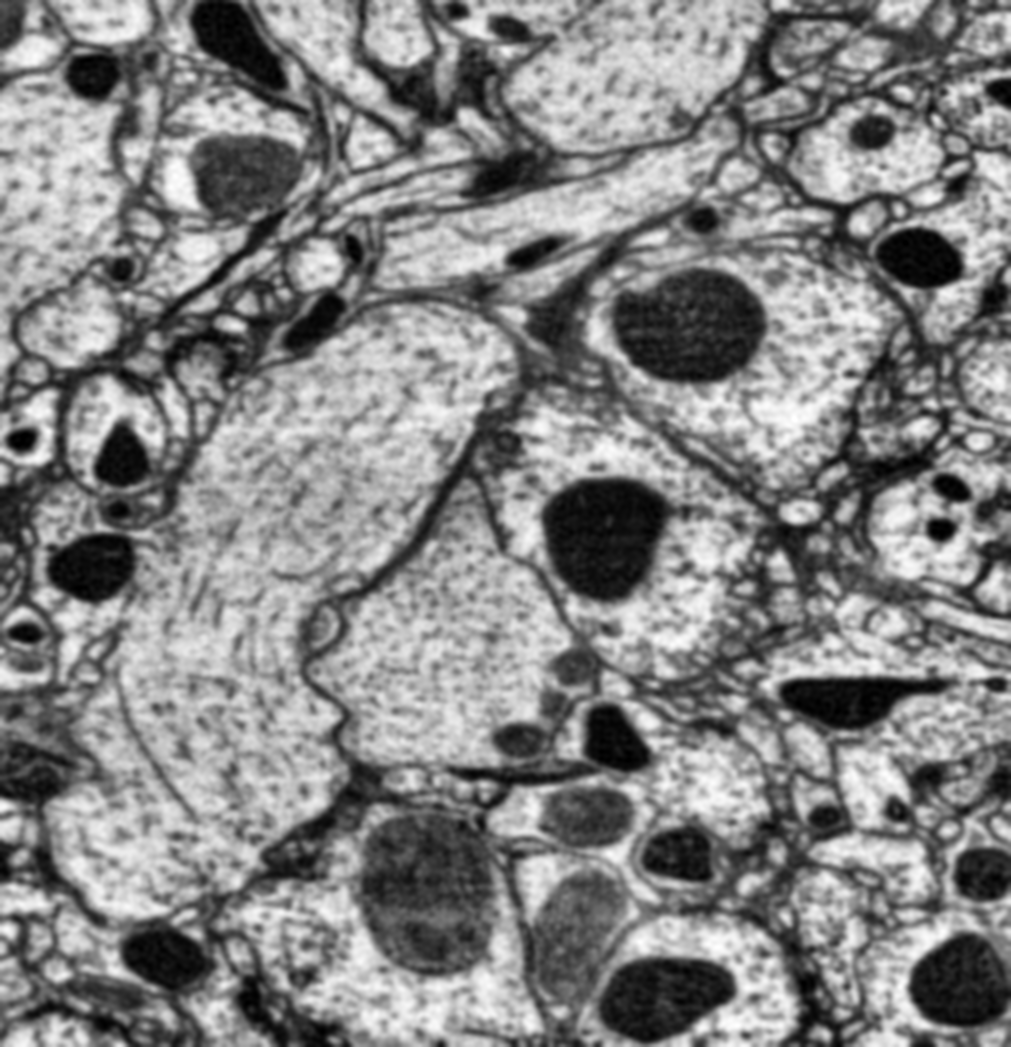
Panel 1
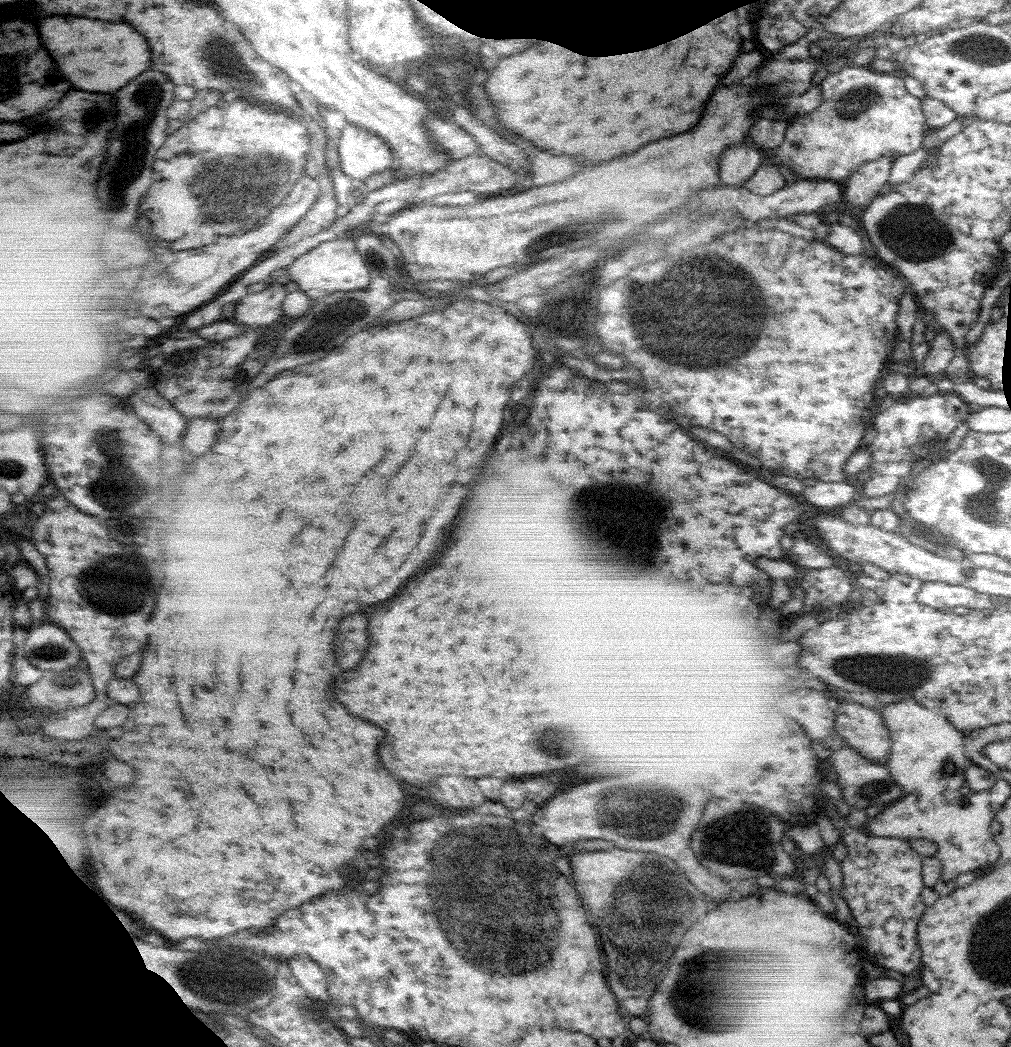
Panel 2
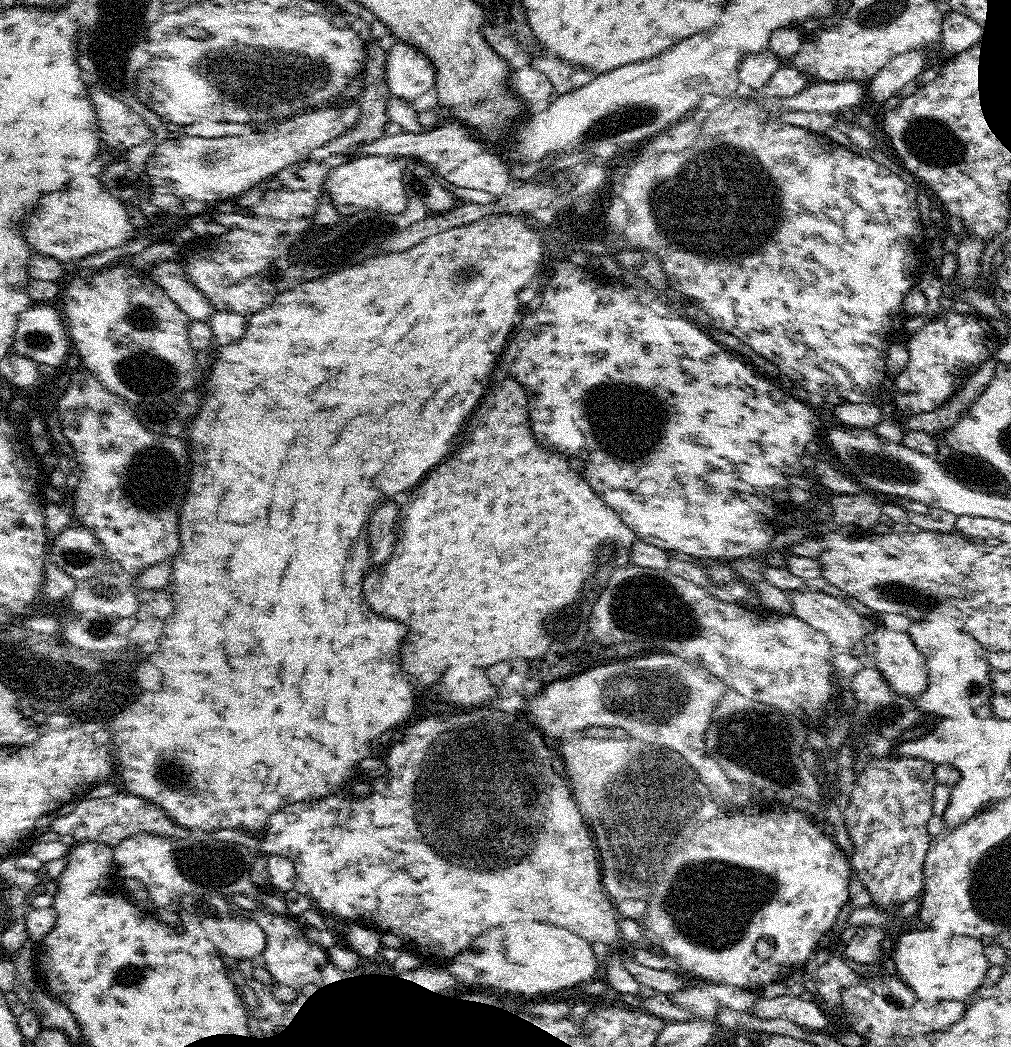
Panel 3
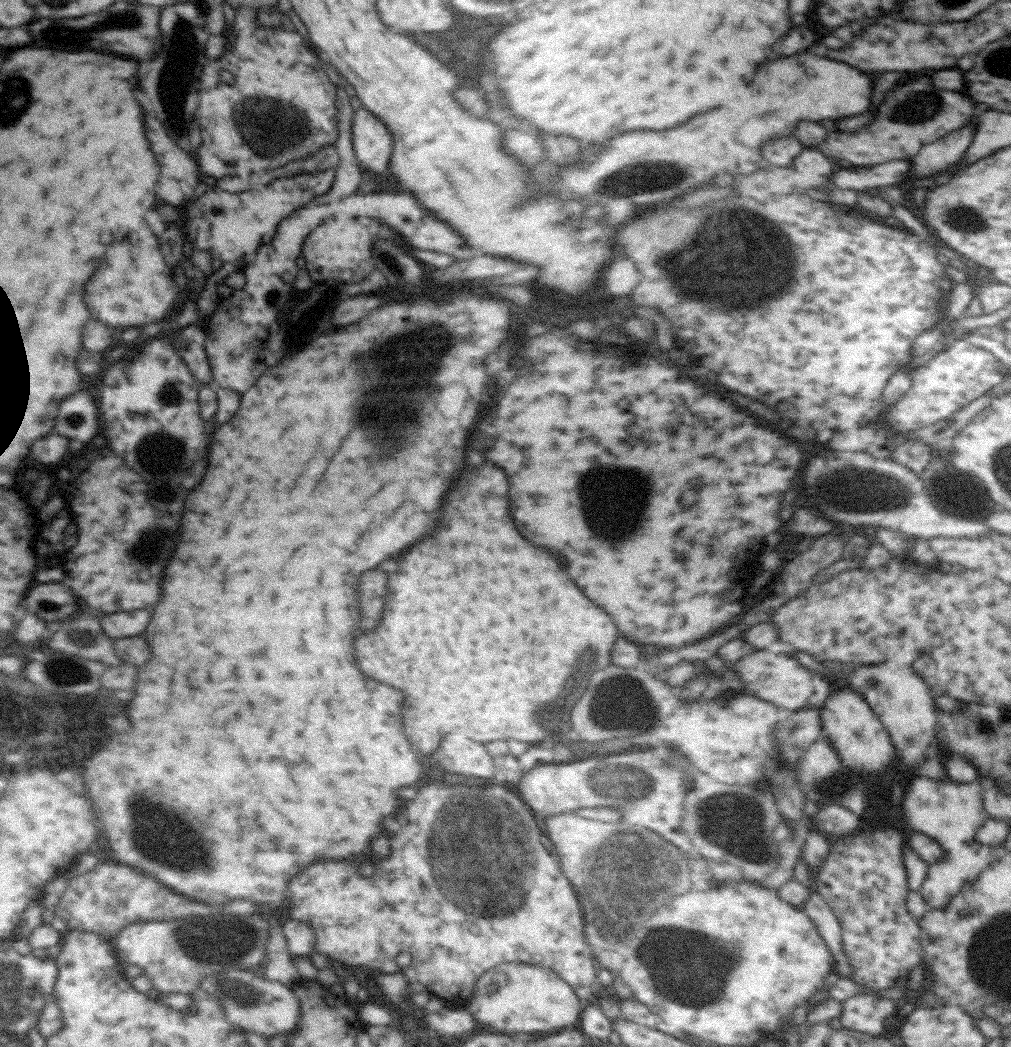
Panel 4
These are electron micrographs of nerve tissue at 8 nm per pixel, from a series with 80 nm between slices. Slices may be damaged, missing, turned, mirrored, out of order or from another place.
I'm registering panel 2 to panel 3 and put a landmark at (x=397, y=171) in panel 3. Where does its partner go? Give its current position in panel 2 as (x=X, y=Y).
(x=360, y=255)

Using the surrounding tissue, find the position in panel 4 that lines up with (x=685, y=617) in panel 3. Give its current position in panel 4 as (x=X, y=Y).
(x=658, y=711)

